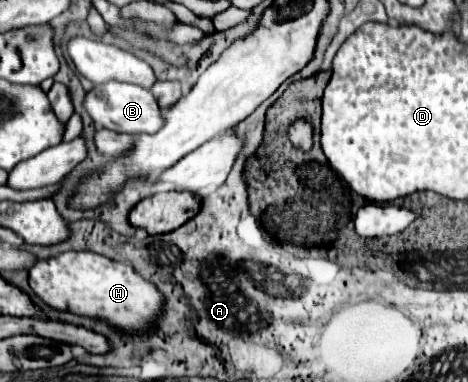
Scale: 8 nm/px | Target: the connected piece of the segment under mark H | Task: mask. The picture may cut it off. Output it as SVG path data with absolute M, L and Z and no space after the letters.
M68 250L46 260L38 260L36 266L30 268L30 288L54 308L82 316L98 316L128 332L142 332L150 328L162 306L158 290L150 286L150 282L144 282L130 264L114 262L88 250Z

